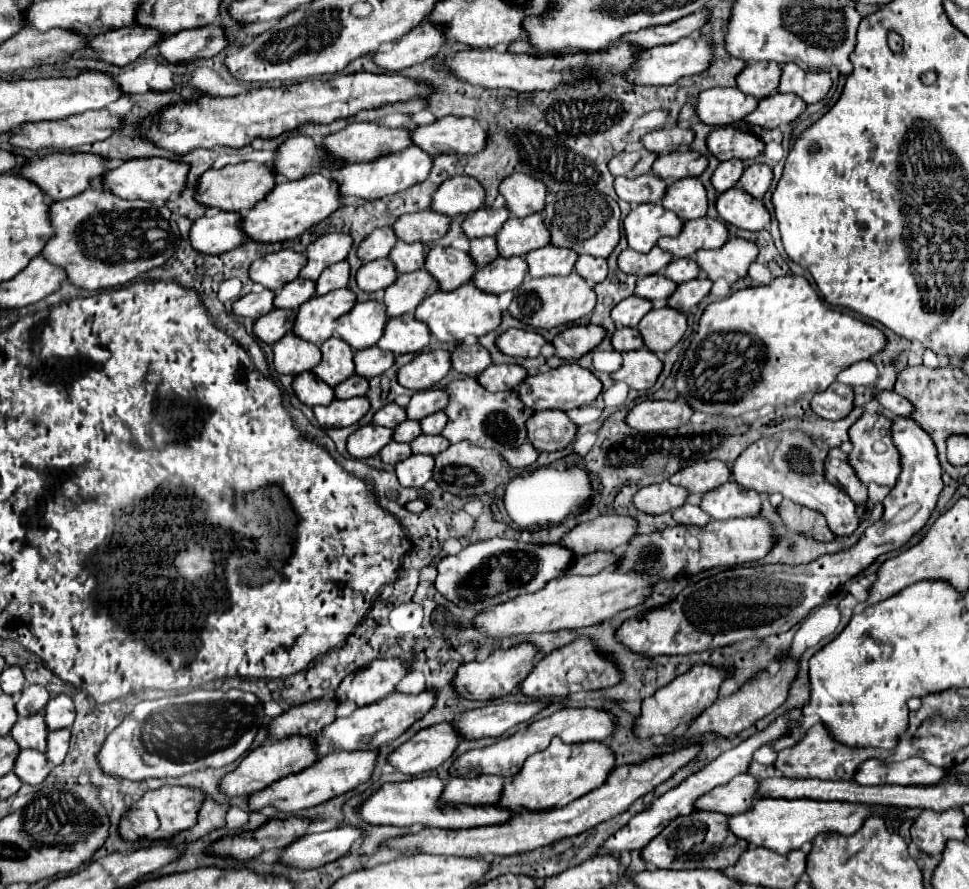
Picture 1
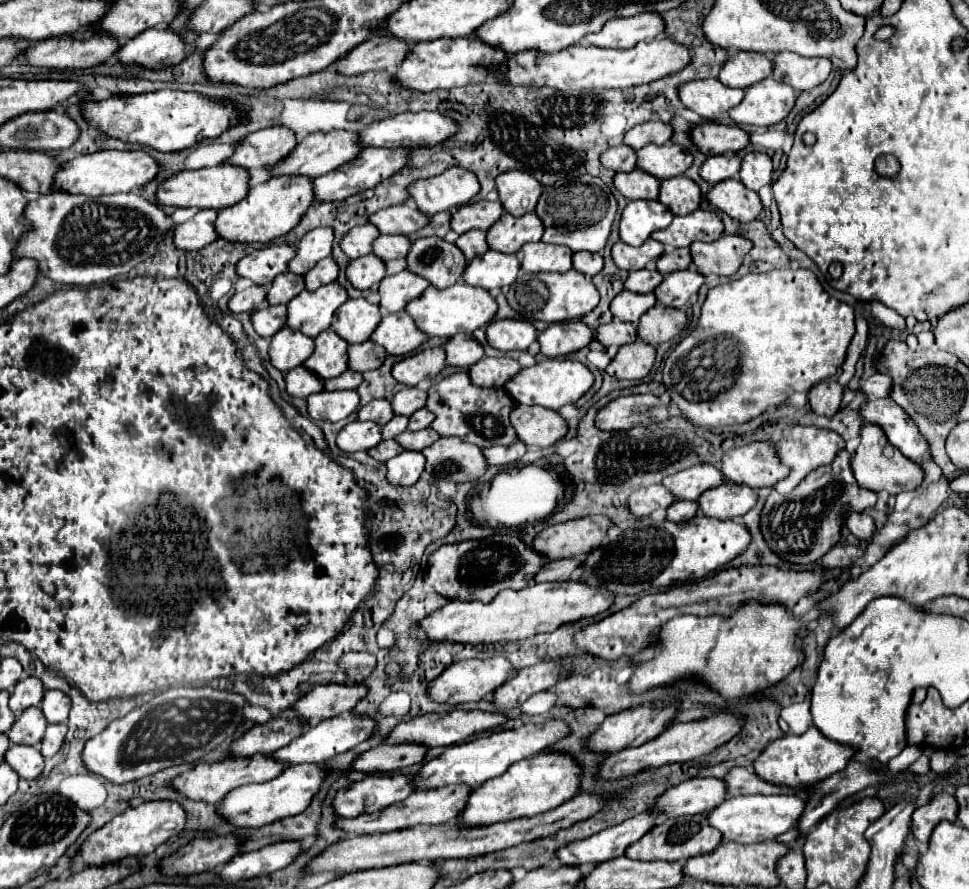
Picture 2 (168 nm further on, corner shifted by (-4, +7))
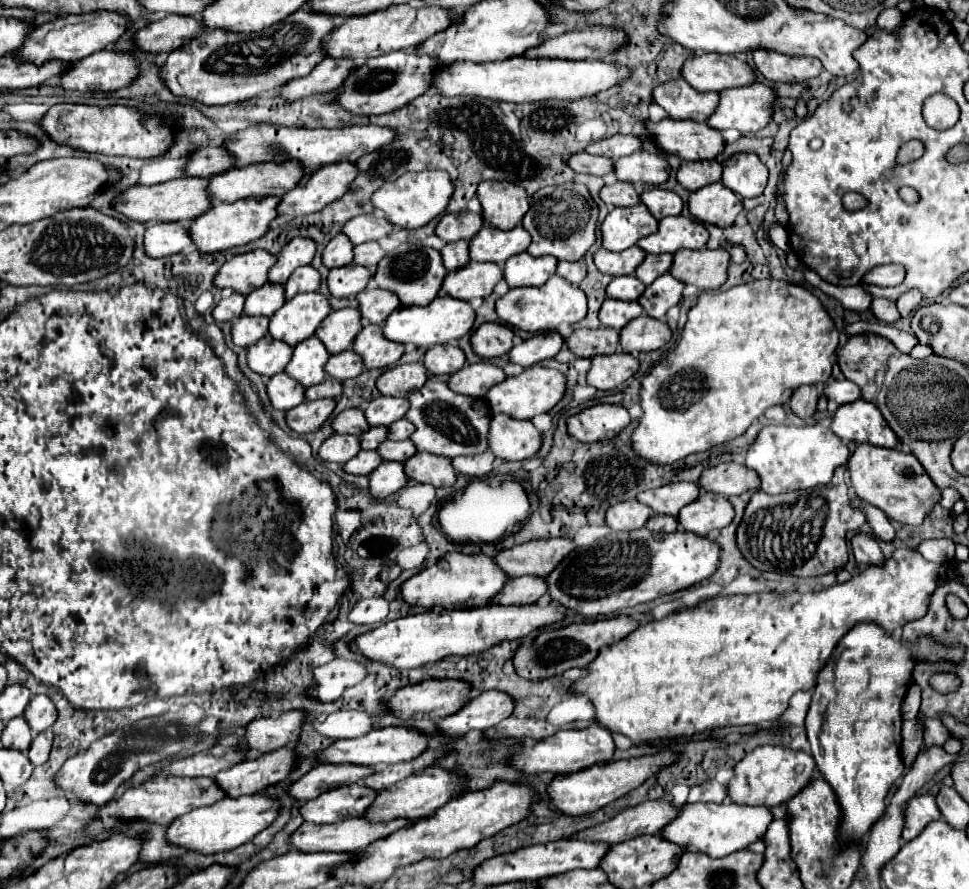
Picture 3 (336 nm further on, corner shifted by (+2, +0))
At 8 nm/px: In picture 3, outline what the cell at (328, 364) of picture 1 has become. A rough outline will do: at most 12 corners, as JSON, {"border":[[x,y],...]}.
{"border":[[317,337],[293,349],[285,373],[301,385],[325,381],[329,351]]}

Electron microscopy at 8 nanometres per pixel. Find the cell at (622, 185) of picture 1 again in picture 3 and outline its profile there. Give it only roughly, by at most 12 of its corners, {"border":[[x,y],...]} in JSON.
{"border":[[631,183],[605,185],[599,195],[611,207],[641,203]]}

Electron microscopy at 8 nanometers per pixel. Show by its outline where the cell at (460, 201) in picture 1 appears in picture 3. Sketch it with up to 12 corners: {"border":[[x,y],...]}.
{"border":[[447,171],[405,173],[375,191],[393,225],[417,229],[447,209]]}

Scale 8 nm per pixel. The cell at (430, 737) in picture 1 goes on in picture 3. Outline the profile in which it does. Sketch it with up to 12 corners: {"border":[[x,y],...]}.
{"border":[[315,765],[293,783],[295,799],[309,801],[333,787],[361,783],[373,767]]}

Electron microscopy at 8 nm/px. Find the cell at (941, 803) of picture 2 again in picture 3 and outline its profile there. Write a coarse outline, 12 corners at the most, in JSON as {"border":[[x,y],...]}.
{"border":[[933,795],[907,803],[903,841],[913,841],[931,821],[941,819]]}

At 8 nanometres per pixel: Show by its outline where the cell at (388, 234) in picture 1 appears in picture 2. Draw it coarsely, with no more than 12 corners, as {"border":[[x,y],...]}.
{"border":[[371,224],[351,228],[339,242],[351,258],[371,252],[377,228]]}

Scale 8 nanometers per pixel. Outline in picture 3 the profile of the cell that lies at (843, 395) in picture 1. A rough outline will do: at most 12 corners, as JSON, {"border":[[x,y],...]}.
{"border":[[813,385],[799,387],[789,399],[797,417],[811,421],[817,413],[821,391]]}

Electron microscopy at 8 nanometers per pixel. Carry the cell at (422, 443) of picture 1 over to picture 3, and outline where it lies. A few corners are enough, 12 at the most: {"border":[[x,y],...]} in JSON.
{"border":[[411,439],[383,441],[377,451],[385,461],[405,461],[417,453]]}

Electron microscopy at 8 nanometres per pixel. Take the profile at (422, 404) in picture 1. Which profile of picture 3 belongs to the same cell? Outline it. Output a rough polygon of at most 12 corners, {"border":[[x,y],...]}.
{"border":[[377,397],[367,405],[369,425],[389,427],[409,411],[409,399]]}

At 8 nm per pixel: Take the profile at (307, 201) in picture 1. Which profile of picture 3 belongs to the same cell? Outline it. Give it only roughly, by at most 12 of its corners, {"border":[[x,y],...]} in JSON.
{"border":[[281,197],[217,203],[189,227],[215,253],[261,239]]}

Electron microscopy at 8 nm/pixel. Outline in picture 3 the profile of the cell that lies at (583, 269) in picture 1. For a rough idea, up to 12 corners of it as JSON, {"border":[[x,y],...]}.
{"border":[[559,261],[557,275],[579,285],[587,275],[585,261]]}

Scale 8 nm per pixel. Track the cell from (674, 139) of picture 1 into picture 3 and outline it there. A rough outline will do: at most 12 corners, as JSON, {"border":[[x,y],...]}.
{"border":[[613,135],[589,145],[593,155],[619,157],[641,149],[637,135]]}

